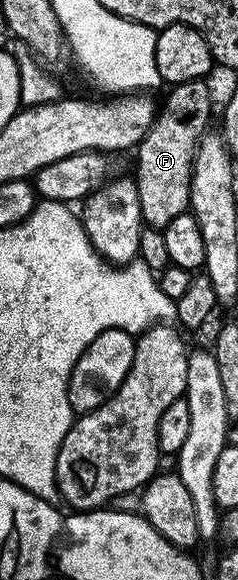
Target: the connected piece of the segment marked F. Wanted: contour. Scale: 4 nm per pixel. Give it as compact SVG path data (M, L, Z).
M205 81L179 82L169 87L170 95L160 102L152 128L136 147L138 154L138 195L142 221L147 227L161 230L176 216L190 209L194 153L210 122L210 90Z

